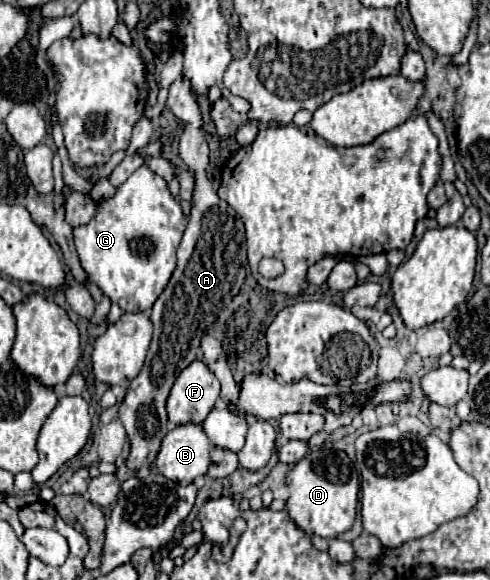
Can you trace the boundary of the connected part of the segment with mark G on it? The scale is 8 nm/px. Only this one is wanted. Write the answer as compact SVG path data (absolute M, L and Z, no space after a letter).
M146 165L138 167L110 199L98 203L98 211L90 223L74 227L74 243L84 271L90 281L100 287L100 291L118 303L124 311L148 311L152 309L158 295L164 291L172 271L176 269L176 249L180 245L182 233L186 229L186 215L178 199L170 193L168 183Z

